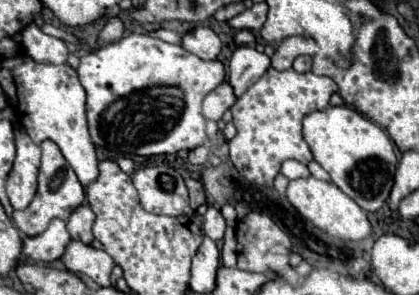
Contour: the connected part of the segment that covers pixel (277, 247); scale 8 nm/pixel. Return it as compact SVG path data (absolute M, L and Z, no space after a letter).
M250 212L236 224L236 238L238 238L238 264L236 268L248 272L266 272L274 270L280 276L290 270L288 258L292 254L290 238L276 226L272 218L262 212Z

